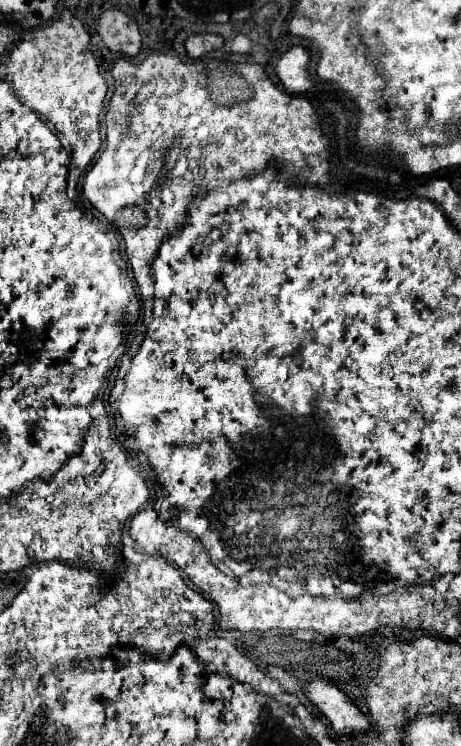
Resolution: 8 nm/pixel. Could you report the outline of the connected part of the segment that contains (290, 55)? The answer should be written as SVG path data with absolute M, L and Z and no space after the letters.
M293 46L289 52L285 52L279 58L275 74L287 92L307 92L313 86L313 80L307 72L307 64L309 64L309 54L301 46Z

